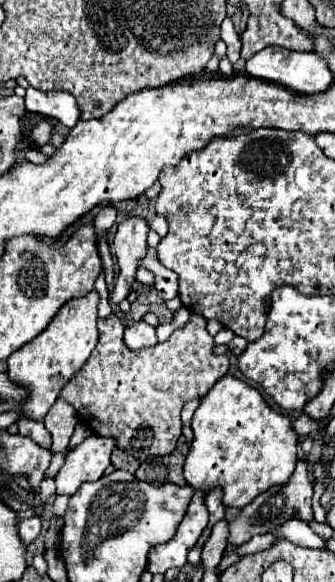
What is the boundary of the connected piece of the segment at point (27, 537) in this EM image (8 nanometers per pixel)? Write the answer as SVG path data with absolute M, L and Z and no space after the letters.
M31 517L31 519L25 519L19 523L19 535L23 537L23 545L31 545L37 535L41 531L41 519L39 517Z

